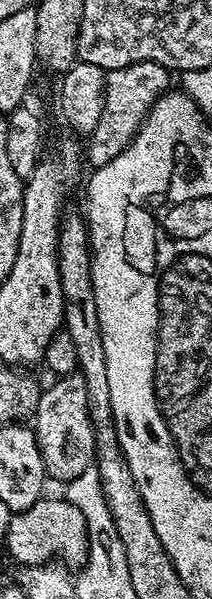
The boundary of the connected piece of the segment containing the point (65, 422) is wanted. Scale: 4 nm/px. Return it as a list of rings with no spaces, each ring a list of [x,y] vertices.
[[[79,373],[62,375],[52,381],[54,383],[50,387],[46,386],[42,390],[37,413],[31,420],[31,428],[37,437],[39,453],[42,454],[46,476],[50,480],[61,479],[60,481],[68,481],[79,477],[79,473],[87,470],[95,459],[93,453],[93,426],[91,425],[89,406],[87,405],[87,385]]]

